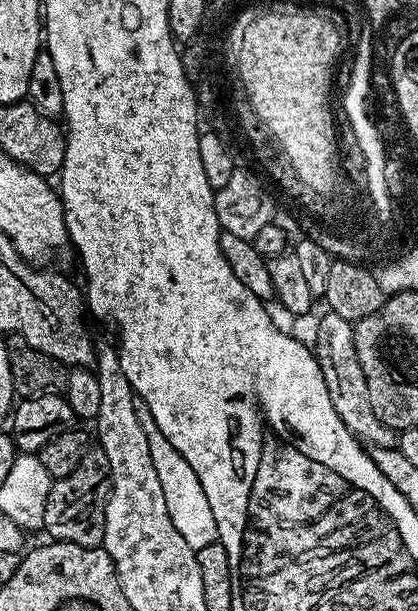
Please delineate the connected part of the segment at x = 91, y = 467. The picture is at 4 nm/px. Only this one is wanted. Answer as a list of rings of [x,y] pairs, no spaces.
[[[100,448],[86,449],[85,454],[79,460],[79,464],[75,464],[75,472],[71,472],[67,476],[63,476],[54,481],[51,492],[47,496],[47,508],[43,512],[44,533],[49,533],[48,537],[58,542],[70,542],[71,544],[79,544],[80,546],[101,546],[105,540],[105,505],[109,503],[109,487],[109,465],[107,464],[107,456]]]

